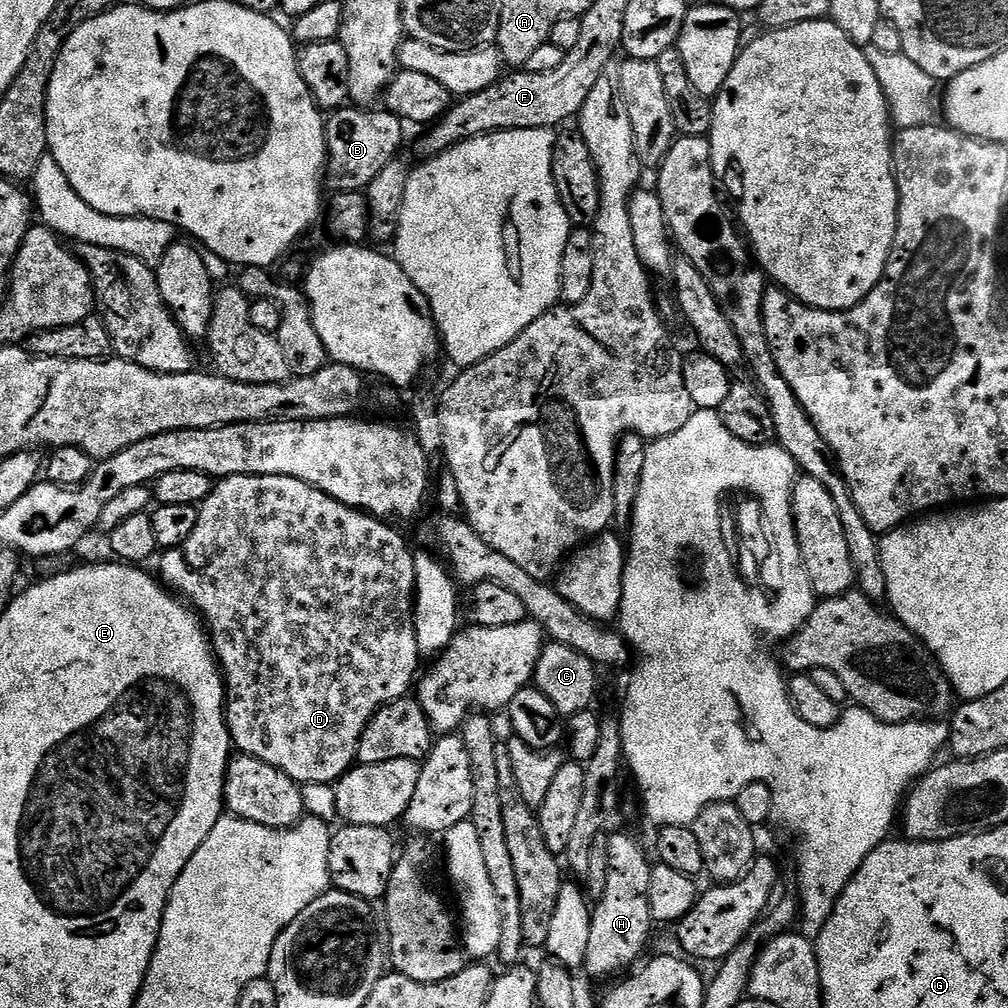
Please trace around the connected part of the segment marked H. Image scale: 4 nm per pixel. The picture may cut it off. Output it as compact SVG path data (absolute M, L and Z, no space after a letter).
M616 832L607 837L608 873L606 890L602 898L595 901L590 922L590 946L586 946L586 958L583 971L592 976L619 977L623 968L631 969L636 959L644 952L648 944L648 935L654 929L650 910L650 874L652 864L650 856L632 836Z

